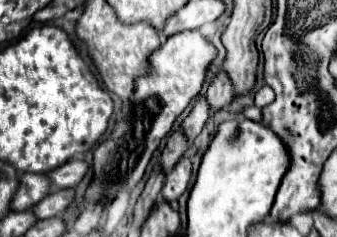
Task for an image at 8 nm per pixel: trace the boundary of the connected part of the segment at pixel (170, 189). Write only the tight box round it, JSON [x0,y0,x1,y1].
[161,158,191,204]

